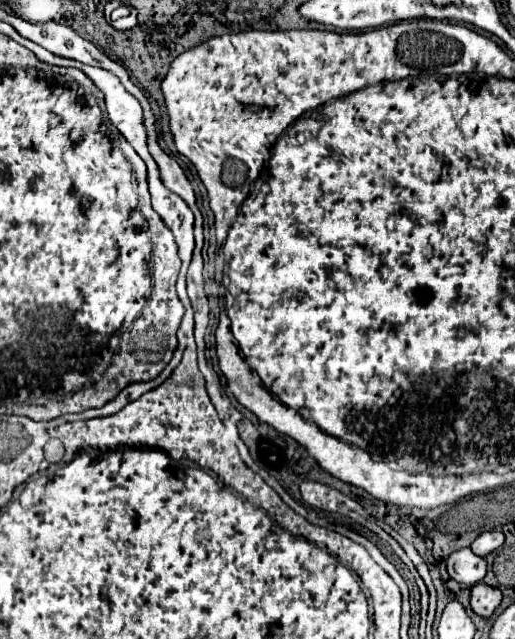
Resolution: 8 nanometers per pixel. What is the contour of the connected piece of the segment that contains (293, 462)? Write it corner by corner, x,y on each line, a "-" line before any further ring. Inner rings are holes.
243,410
243,416
239,420
239,436
241,440
247,444
251,458
257,462
257,466
261,466
263,470
267,470
271,476
275,476
279,480
279,484
285,490
295,490
305,478
309,480
317,480
317,472
321,470
319,464
307,454
305,446
301,446
299,442
295,442
291,436
281,434
279,430
275,430
273,426
261,422
253,412

